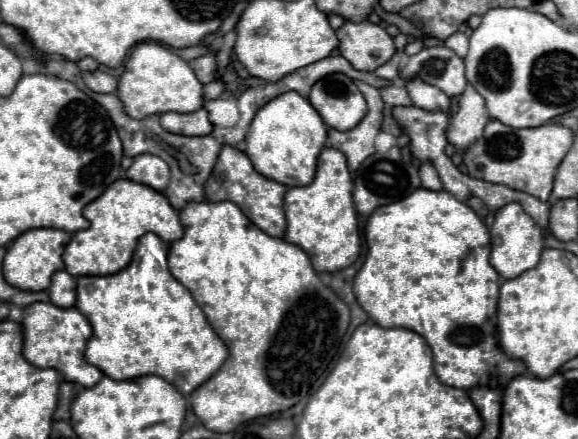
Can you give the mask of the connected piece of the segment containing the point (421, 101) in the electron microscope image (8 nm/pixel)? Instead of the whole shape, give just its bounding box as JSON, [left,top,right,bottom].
[404,78,452,114]

